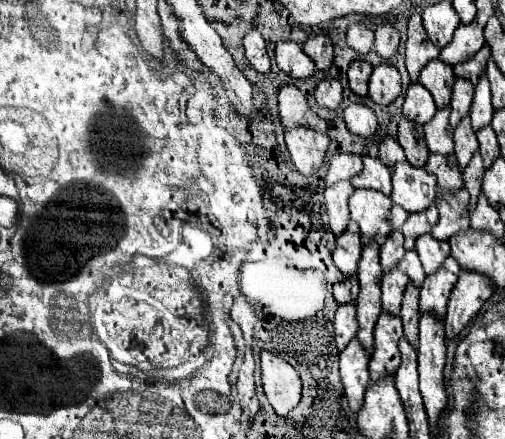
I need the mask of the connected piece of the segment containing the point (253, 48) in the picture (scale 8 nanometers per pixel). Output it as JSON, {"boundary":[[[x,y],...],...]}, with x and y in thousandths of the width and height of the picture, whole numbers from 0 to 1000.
{"boundary":[[[497,66],[485,89],[481,89],[481,103],[485,103],[485,130],[493,134],[493,144],[501,148],[505,162],[513,166],[533,166],[533,125],[529,125],[529,112],[525,112],[525,93],[517,84],[517,75],[509,66]]]}

